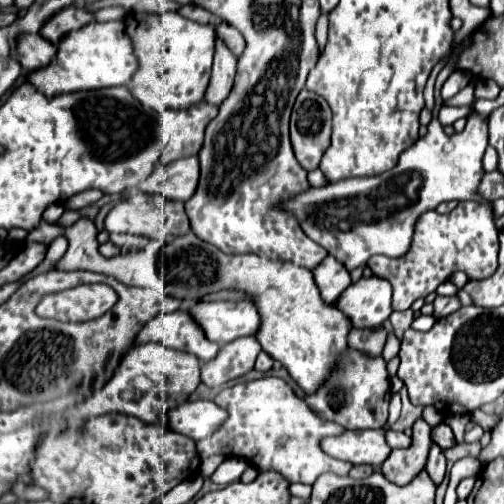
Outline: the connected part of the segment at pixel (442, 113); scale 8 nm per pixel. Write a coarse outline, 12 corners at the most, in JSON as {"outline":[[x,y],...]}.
{"outline":[[473,104],[461,107],[442,106],[438,119],[452,125],[473,112]]}

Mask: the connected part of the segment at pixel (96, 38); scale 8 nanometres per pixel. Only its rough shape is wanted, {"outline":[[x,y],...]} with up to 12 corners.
{"outline":[[123,22],[55,44],[27,80],[45,96],[125,86],[137,58]]}

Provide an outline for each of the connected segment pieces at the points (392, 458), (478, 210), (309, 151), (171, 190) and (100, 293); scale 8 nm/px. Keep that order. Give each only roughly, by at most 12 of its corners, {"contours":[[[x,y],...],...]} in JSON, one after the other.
{"contours":[[[413,424],[411,448],[391,450],[381,466],[397,486],[425,468],[431,426]],[[459,202],[417,218],[413,244],[395,260],[371,256],[407,310],[463,270],[497,268],[491,206]],[[301,90],[291,114],[297,162],[315,170],[331,142],[325,98]],[[197,156],[159,164],[139,184],[169,200],[189,200],[199,182]],[[87,284],[41,300],[41,318],[85,322],[117,302],[113,288]]]}

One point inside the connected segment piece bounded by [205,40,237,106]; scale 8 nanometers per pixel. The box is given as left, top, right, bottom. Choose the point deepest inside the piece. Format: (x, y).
(223, 73)

